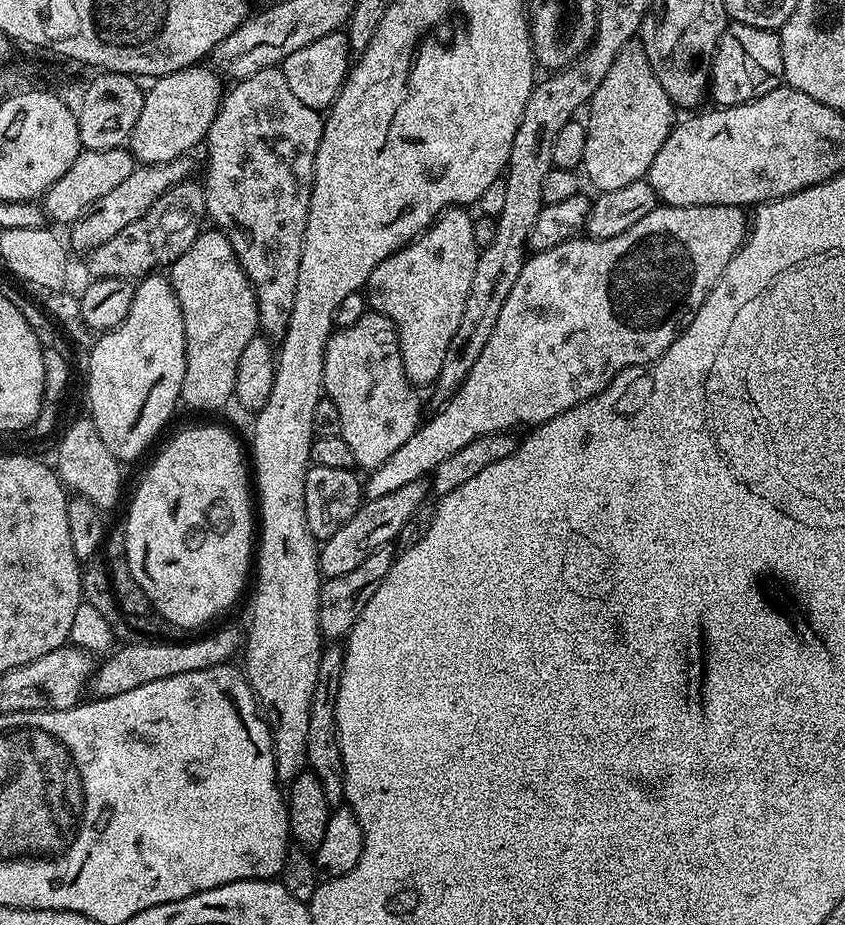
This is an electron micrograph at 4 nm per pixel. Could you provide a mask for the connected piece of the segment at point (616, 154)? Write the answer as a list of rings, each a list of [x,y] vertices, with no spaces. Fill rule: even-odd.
[[[638,38],[632,39],[618,52],[606,78],[602,80],[588,103],[585,128],[587,130],[586,149],[583,155],[583,173],[586,172],[591,184],[598,192],[618,190],[630,182],[643,179],[653,164],[654,155],[662,148],[662,143],[672,131],[676,117],[676,107],[658,82],[653,68],[649,65],[644,45]]]

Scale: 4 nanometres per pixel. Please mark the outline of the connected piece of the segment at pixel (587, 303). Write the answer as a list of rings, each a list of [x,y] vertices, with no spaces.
[[[695,204],[694,206],[678,206],[677,208],[656,206],[653,207],[650,214],[646,214],[646,218],[638,218],[638,222],[634,222],[630,226],[630,230],[618,234],[618,238],[610,238],[609,240],[573,238],[545,252],[532,252],[525,259],[522,274],[518,274],[518,279],[514,281],[510,294],[506,294],[506,303],[502,306],[502,314],[498,314],[498,326],[494,326],[494,331],[490,334],[490,342],[486,342],[482,354],[478,354],[478,362],[474,362],[474,366],[462,382],[462,386],[450,399],[443,401],[439,405],[440,409],[429,420],[427,417],[421,423],[418,431],[410,434],[410,438],[406,438],[406,442],[402,442],[402,446],[398,446],[398,450],[394,450],[394,454],[390,454],[390,458],[386,458],[386,462],[382,462],[382,466],[371,469],[367,473],[368,480],[366,476],[362,484],[363,495],[367,499],[373,500],[374,498],[382,498],[384,494],[394,494],[394,490],[401,489],[409,482],[424,480],[445,458],[450,458],[450,454],[462,450],[462,446],[474,442],[479,436],[497,436],[499,432],[511,433],[516,430],[512,428],[518,427],[519,424],[528,424],[527,426],[545,424],[550,418],[558,418],[558,414],[578,406],[584,400],[589,400],[591,396],[596,396],[622,370],[647,366],[652,361],[657,360],[676,341],[676,337],[683,332],[685,324],[692,319],[692,315],[702,306],[702,302],[708,297],[710,290],[714,290],[717,278],[723,274],[726,266],[730,266],[730,258],[734,258],[734,254],[747,240],[750,220],[747,215],[744,217],[744,212],[745,209],[739,204],[734,206]]]

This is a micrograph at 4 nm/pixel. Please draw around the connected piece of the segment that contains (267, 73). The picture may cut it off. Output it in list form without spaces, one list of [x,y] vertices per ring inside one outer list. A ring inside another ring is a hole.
[[[277,66],[258,70],[258,74],[250,74],[244,80],[235,81],[223,93],[223,100],[220,103],[220,111],[210,126],[206,139],[208,146],[208,177],[202,180],[204,189],[204,210],[207,219],[212,219],[215,227],[230,242],[242,270],[247,274],[249,282],[256,289],[256,301],[258,302],[258,314],[260,315],[259,331],[268,338],[283,337],[290,322],[290,314],[294,310],[294,294],[298,290],[298,270],[302,262],[302,246],[306,238],[306,222],[310,214],[310,200],[312,198],[312,183],[314,182],[314,158],[318,154],[318,146],[322,142],[322,130],[324,120],[317,109],[305,106],[301,100],[290,90],[290,86],[284,77],[283,67]]]

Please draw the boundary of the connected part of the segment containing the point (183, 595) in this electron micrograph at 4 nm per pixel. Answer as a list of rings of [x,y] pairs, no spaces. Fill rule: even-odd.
[[[204,424],[201,428],[188,428],[180,432],[156,456],[156,464],[148,468],[148,473],[140,480],[136,493],[132,496],[132,505],[128,508],[128,521],[124,524],[124,556],[128,559],[128,572],[136,579],[136,584],[148,595],[153,604],[155,615],[166,618],[178,630],[200,628],[220,616],[240,596],[244,583],[249,583],[250,569],[254,564],[254,492],[250,487],[250,468],[246,463],[246,452],[224,428],[215,428]]]

